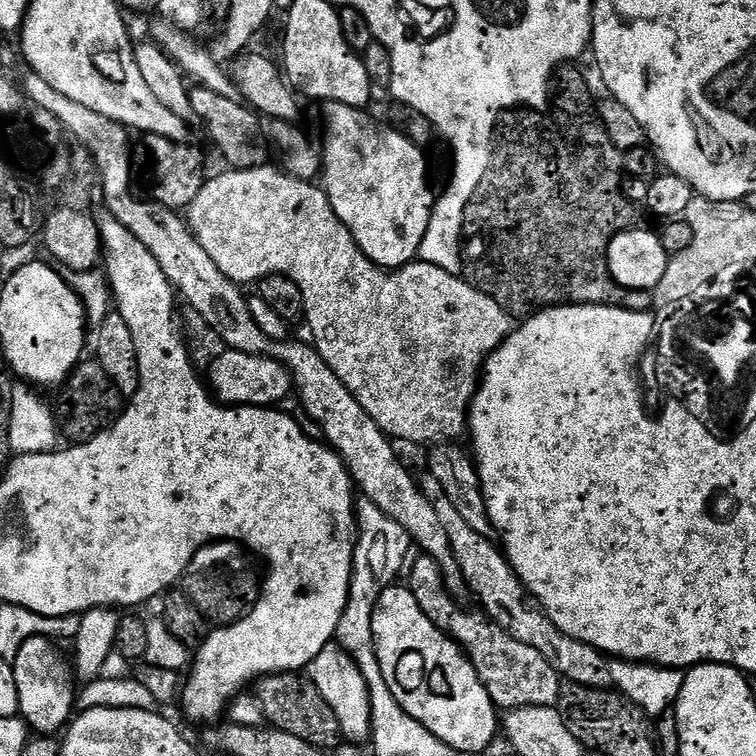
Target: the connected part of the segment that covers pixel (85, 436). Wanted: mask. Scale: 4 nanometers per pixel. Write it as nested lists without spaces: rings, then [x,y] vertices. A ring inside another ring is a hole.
[[[81,362],[76,365],[72,375],[64,381],[59,389],[60,401],[54,404],[54,415],[63,439],[68,442],[83,442],[93,440],[98,434],[108,429],[126,407],[125,397],[120,395],[118,386],[95,362]]]

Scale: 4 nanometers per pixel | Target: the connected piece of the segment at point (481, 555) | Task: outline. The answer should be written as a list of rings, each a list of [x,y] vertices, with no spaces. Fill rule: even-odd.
[[[430,474],[421,475],[418,480],[420,489],[430,498],[442,526],[446,530],[446,538],[450,538],[450,546],[454,550],[454,558],[458,558],[460,572],[468,583],[471,595],[480,599],[479,607],[487,616],[506,634],[518,638],[518,642],[526,642],[526,646],[538,650],[554,666],[554,670],[564,680],[573,680],[579,684],[585,684],[591,688],[613,687],[612,675],[610,674],[610,660],[603,652],[599,652],[594,646],[586,642],[578,642],[578,638],[570,638],[570,634],[562,634],[554,622],[534,603],[528,595],[528,589],[518,578],[518,574],[510,566],[507,556],[498,547],[495,539],[478,534],[478,530],[472,529],[467,524],[466,518],[454,510],[454,502],[446,498],[442,485],[438,478]]]

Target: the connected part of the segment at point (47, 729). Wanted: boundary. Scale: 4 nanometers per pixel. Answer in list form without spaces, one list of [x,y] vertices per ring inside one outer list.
[[[47,636],[30,638],[22,642],[18,654],[10,661],[14,670],[14,682],[18,686],[19,715],[36,734],[59,733],[73,719],[77,707],[78,684],[73,669],[52,644],[55,643]]]

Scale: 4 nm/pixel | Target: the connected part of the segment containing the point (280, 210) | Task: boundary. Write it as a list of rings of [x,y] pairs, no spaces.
[[[261,166],[228,170],[232,172],[224,172],[213,180],[212,177],[205,179],[202,190],[186,209],[186,223],[192,229],[202,250],[206,250],[210,258],[214,258],[214,266],[218,266],[218,270],[222,270],[222,274],[226,274],[226,278],[230,278],[235,284],[247,286],[253,283],[252,285],[255,285],[265,276],[273,276],[276,272],[298,282],[298,290],[302,290],[304,299],[304,320],[312,331],[311,339],[314,341],[316,351],[320,353],[326,366],[330,366],[330,370],[334,370],[334,374],[342,378],[346,390],[350,390],[350,394],[358,398],[362,410],[366,410],[366,414],[370,414],[370,418],[374,418],[374,422],[378,422],[380,429],[393,441],[405,440],[408,444],[428,444],[427,446],[459,441],[461,439],[459,436],[463,432],[465,435],[470,428],[470,409],[472,400],[476,396],[476,389],[480,387],[484,363],[488,360],[488,355],[505,340],[509,332],[513,331],[513,317],[509,316],[505,308],[498,306],[494,298],[482,294],[482,290],[468,283],[463,275],[446,274],[446,270],[423,262],[413,262],[404,268],[392,271],[380,268],[359,248],[352,232],[341,222],[338,214],[334,214],[323,187],[307,180],[294,178],[279,167],[276,168]]]

